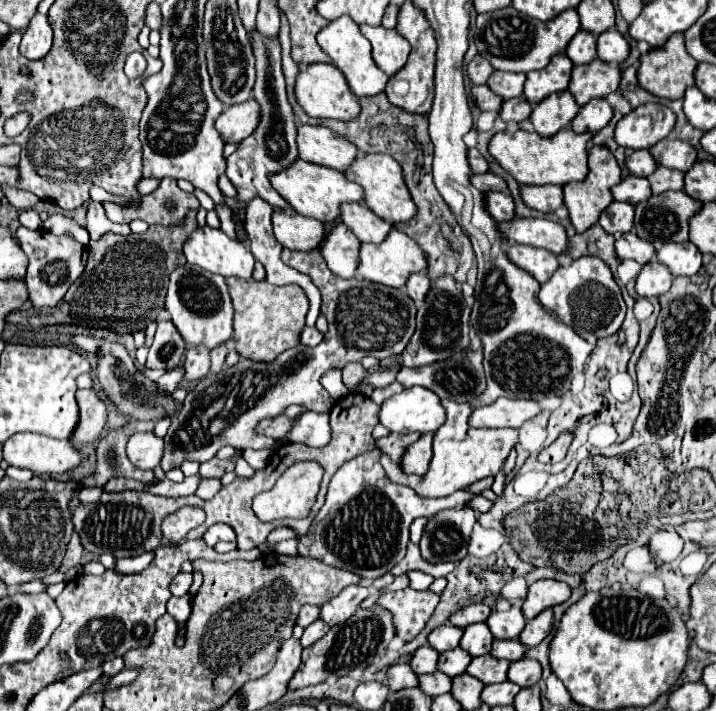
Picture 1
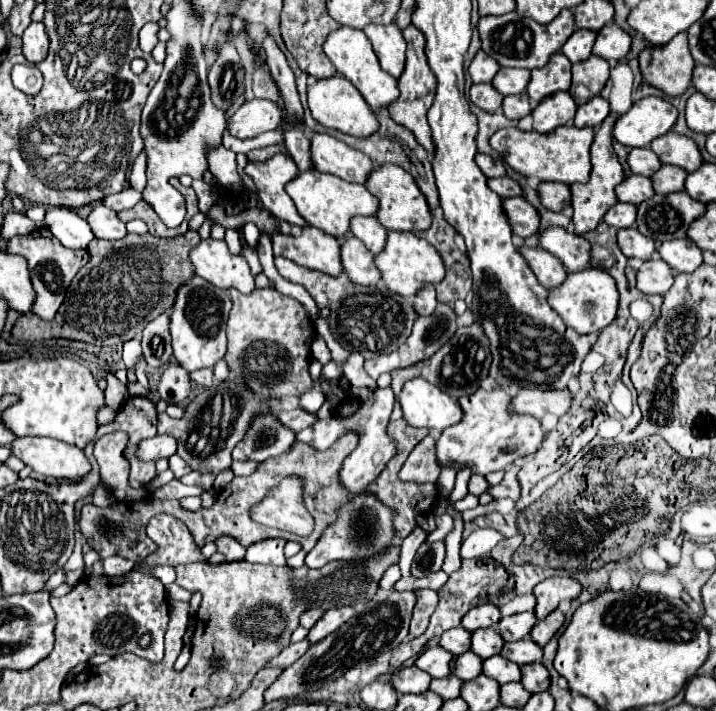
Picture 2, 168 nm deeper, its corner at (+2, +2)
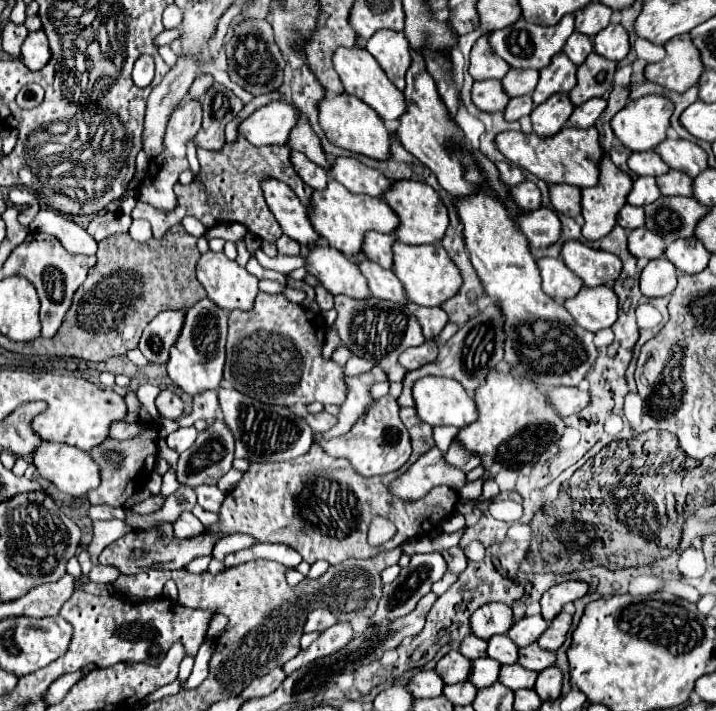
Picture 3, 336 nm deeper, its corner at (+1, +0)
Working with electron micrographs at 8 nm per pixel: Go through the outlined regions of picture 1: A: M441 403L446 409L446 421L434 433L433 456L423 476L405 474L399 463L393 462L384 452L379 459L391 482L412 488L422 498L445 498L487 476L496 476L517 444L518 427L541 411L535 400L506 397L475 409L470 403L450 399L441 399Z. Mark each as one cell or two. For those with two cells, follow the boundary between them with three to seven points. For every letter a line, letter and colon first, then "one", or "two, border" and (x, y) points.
A: two, border (473, 409), (468, 416), (468, 423), (472, 427), (511, 427), (516, 429)

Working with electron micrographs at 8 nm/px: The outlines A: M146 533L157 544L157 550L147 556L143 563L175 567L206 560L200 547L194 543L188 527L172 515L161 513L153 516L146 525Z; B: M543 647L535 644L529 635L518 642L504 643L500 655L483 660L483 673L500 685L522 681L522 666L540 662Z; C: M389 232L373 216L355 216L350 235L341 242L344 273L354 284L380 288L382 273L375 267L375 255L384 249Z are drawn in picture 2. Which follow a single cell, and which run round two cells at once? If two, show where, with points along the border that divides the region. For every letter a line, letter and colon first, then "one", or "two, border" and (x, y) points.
A: one
B: two, border (500, 655), (511, 661), (521, 667)
C: two, border (350, 234), (357, 237), (369, 251), (375, 254)

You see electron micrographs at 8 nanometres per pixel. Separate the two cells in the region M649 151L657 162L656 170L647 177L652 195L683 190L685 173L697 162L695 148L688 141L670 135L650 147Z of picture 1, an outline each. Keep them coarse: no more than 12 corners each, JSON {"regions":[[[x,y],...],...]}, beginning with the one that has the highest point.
{"regions":[[[674,135],[649,149],[657,165],[688,172],[697,152]],[[657,165],[647,177],[652,195],[683,190],[685,173]]]}

